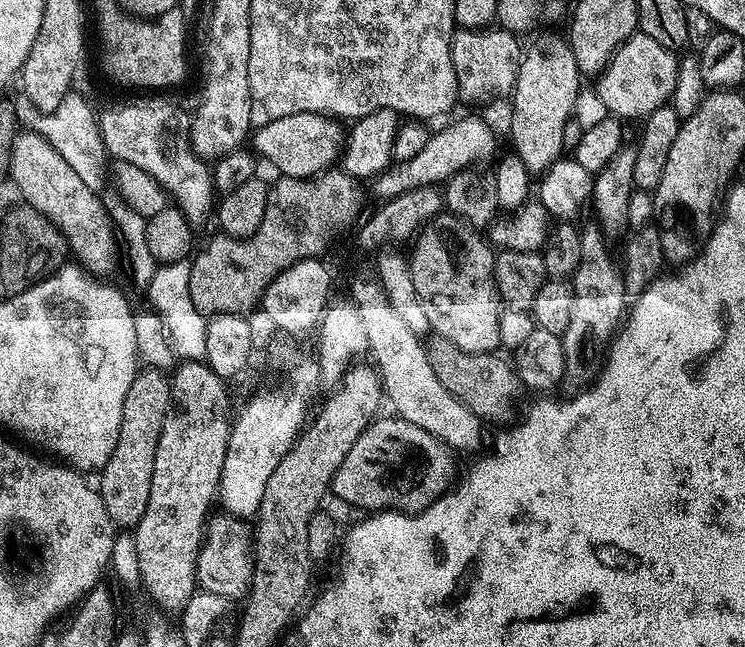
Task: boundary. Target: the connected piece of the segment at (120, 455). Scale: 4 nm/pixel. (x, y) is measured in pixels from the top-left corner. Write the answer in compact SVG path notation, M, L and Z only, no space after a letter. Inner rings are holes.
M145 367L137 371L130 390L126 390L126 402L122 402L122 422L118 426L118 442L114 442L114 454L99 469L98 491L117 529L135 529L146 514L146 502L150 502L150 478L154 470L154 454L158 450L158 438L162 434L164 419L168 413L170 380L163 371Z

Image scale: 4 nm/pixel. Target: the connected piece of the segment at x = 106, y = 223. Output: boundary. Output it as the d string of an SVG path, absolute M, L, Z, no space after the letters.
M31 130L17 135L12 144L12 157L8 160L10 179L18 182L22 190L22 201L34 206L64 235L64 243L74 257L75 263L85 272L96 278L108 278L116 268L116 244L118 233L113 217L108 216L104 204L99 200L98 192L86 186L75 174L73 167L54 150L54 146Z

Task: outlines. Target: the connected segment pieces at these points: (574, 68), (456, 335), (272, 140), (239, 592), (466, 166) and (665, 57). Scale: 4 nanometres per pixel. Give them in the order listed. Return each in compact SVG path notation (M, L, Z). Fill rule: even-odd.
M544 36L532 45L527 45L520 61L516 88L510 97L512 104L512 148L511 151L522 162L524 171L529 174L543 174L555 160L561 159L565 151L562 130L566 122L573 119L575 99L582 89L582 77L578 70L578 62L574 62L574 54L570 50L567 39L560 36Z
M441 214L421 227L412 246L410 267L414 278L414 290L417 292L417 302L421 304L429 319L431 331L436 336L454 342L454 346L467 352L495 353L501 347L499 320L502 303L496 294L494 278L496 257L493 245L471 224L465 224L454 215Z
M299 112L278 118L266 126L255 129L256 148L280 171L281 177L293 176L307 180L329 171L341 159L346 143L346 132L339 119L322 112Z
M213 515L207 521L200 553L196 559L196 582L205 592L222 594L229 602L240 602L247 596L248 588L252 585L254 532L247 519L219 515Z
M456 120L446 125L441 132L433 131L426 146L422 146L414 158L389 166L379 173L374 180L376 192L380 198L387 198L421 186L443 185L454 174L475 169L483 160L491 161L497 155L495 152L496 136L486 121Z
M637 31L612 56L595 81L594 89L608 114L621 121L639 121L654 110L665 107L674 94L674 82L678 78L678 56L673 49L654 42L650 34Z

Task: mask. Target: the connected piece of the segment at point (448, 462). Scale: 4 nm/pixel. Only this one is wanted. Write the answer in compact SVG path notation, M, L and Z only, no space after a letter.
M395 414L381 415L358 434L350 454L332 476L331 495L364 510L415 514L426 510L457 483L457 457L451 448L421 426Z

